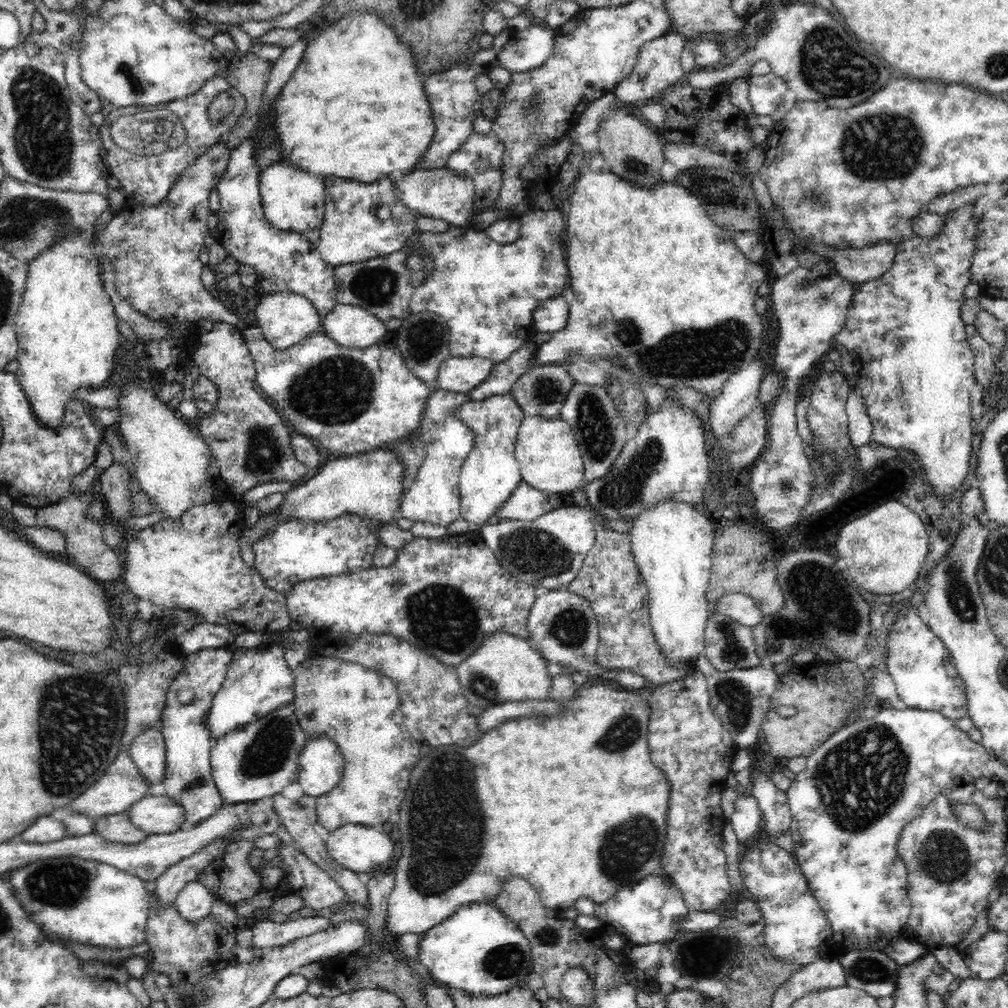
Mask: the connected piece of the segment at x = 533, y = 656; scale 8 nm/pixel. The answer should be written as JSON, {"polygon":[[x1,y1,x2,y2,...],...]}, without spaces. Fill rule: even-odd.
{"polygon":[[494,631,481,640,475,651,457,666,456,672,462,692,469,704,485,709,498,703,548,698,551,676,546,667,546,660,539,652,531,648,527,638,519,637,508,631]]}

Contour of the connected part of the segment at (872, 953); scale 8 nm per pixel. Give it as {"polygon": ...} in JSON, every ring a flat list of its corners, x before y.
{"polygon":[[850,950,838,955,846,971,847,984,862,989,870,996,892,996,900,965,879,950]]}

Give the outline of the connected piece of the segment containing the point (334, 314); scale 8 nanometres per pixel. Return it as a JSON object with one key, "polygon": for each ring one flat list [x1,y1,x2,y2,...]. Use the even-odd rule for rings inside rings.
{"polygon":[[337,304,322,319,322,331,335,343,344,348,366,348,380,343,386,335,386,322,368,310,354,304]]}

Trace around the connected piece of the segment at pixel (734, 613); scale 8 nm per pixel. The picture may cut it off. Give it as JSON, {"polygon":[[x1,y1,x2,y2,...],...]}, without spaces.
{"polygon":[[744,593,722,595,711,607,713,612,728,616,747,627,756,626,764,616,754,599]]}

